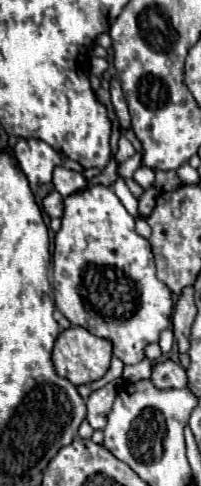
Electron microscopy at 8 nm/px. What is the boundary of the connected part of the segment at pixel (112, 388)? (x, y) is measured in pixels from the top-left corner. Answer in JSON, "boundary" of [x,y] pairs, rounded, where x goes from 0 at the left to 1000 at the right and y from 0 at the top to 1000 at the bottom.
{"boundary":[[[557,784],[537,792],[517,792],[507,800],[458,805],[458,813],[438,817],[438,870],[458,874],[458,883],[517,883],[527,879],[527,862],[537,850],[557,842],[567,817],[587,809],[587,784]]]}

